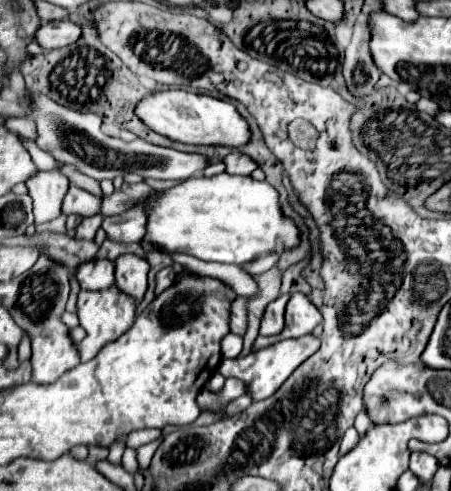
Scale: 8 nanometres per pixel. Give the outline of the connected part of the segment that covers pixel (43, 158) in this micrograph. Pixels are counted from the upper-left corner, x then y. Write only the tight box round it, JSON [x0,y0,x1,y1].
[21,137,55,171]

